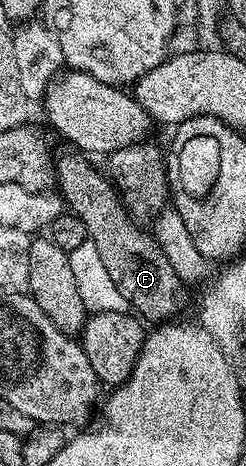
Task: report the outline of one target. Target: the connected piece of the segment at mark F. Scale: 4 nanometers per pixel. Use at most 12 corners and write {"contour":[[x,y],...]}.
{"contour":[[76,149],[56,190],[130,308],[153,325],[189,303],[152,234]]}

